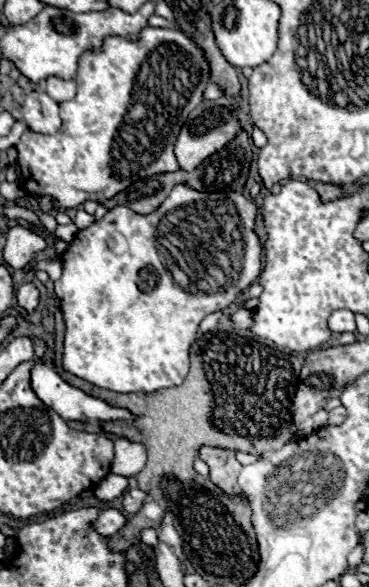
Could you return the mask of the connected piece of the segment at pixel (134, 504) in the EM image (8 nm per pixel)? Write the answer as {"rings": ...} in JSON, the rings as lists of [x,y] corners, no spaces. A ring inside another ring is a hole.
{"rings":[[[130,489],[124,493],[124,509],[126,513],[134,515],[140,507],[142,507],[142,501],[146,499],[146,493],[142,489]]]}

